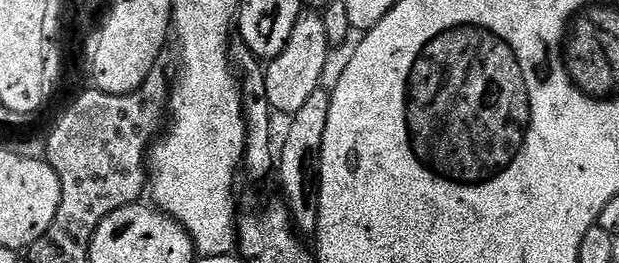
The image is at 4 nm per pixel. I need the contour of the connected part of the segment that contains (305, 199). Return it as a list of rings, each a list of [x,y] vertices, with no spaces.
[[[319,89],[309,96],[297,113],[290,115],[291,127],[283,138],[283,147],[277,150],[277,182],[283,185],[283,198],[291,220],[300,235],[314,235],[319,219],[319,153],[325,140],[325,124],[329,124],[331,95],[326,89]]]

